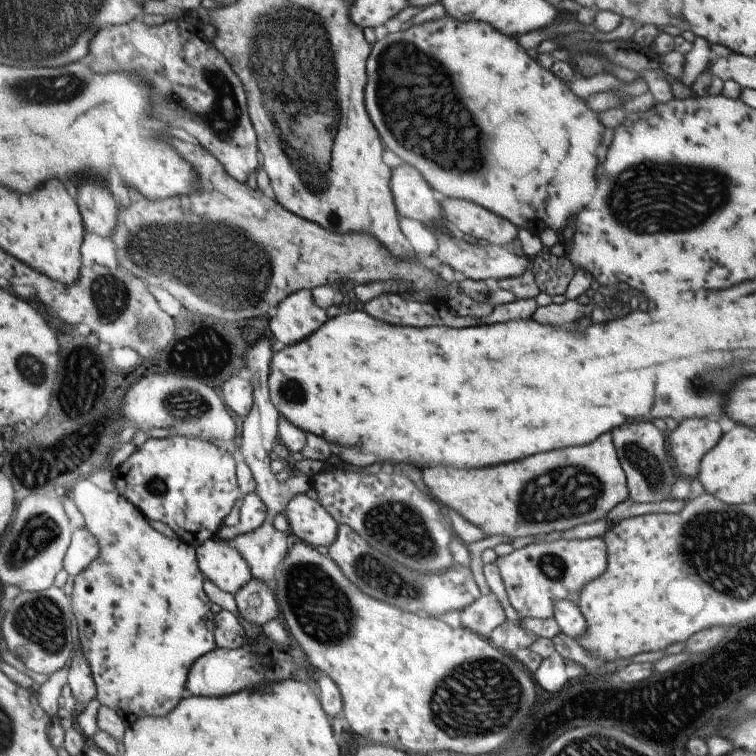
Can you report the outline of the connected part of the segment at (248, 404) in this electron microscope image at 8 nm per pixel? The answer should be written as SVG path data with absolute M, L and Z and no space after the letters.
M247 373L233 374L222 387L224 401L240 418L246 419L254 408L255 386Z

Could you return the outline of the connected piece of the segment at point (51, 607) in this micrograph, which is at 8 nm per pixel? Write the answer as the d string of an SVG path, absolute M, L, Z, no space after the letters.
M55 585L41 594L31 594L28 591L19 594L3 620L3 638L7 642L7 648L19 656L26 668L47 676L69 666L75 657L78 651L76 629L72 598Z

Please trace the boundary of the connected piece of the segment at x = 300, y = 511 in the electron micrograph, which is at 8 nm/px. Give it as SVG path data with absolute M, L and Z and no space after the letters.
M299 493L285 512L290 530L305 543L330 547L337 540L339 521L320 503L306 493Z

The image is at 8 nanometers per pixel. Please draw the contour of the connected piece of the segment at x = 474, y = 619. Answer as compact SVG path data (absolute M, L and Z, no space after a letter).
M492 591L482 595L457 616L461 619L459 622L447 622L447 624L455 626L456 629L469 628L485 636L508 620L505 608L501 607L501 601Z

